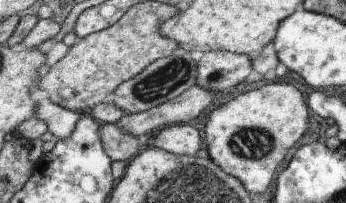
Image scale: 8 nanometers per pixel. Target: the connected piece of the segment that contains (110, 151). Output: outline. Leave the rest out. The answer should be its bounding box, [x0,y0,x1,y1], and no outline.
[99,124,139,162]

